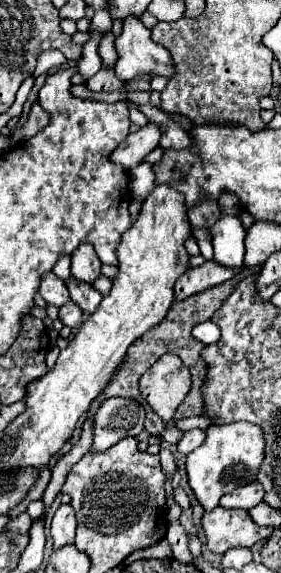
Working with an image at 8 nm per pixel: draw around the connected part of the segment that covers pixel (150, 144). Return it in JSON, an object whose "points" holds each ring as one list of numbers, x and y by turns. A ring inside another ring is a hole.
{"points":[[144,126,134,134,128,134,128,138,108,156,112,162,122,164,126,170,132,170,140,164,140,160,152,152,158,146,160,140,160,128,158,126]]}

